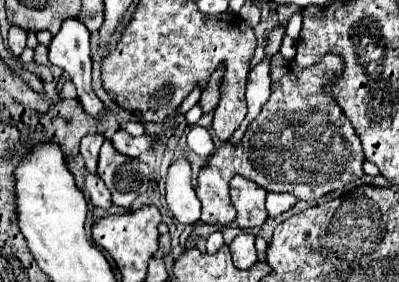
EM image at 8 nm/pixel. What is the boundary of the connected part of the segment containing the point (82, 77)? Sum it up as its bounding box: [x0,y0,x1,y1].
[49,19,105,121]

